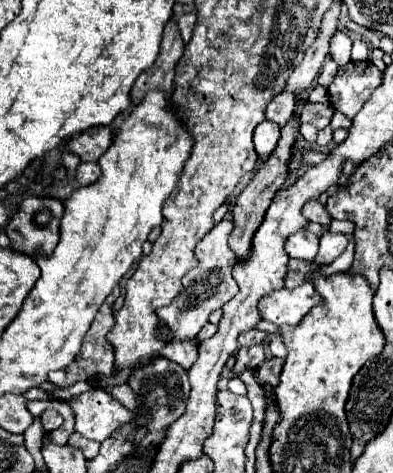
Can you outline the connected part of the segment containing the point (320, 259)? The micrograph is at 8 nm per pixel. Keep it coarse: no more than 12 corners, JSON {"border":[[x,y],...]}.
{"border":[[324,232],[314,262],[330,264],[348,246],[348,236]]}

